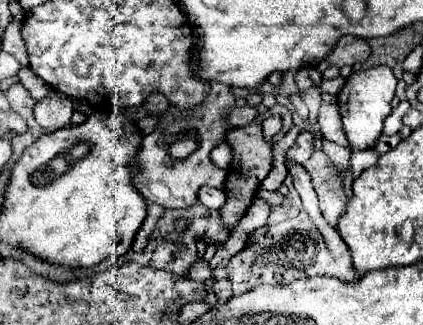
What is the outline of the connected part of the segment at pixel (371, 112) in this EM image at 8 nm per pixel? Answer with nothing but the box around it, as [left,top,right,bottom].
[339,66,396,150]

